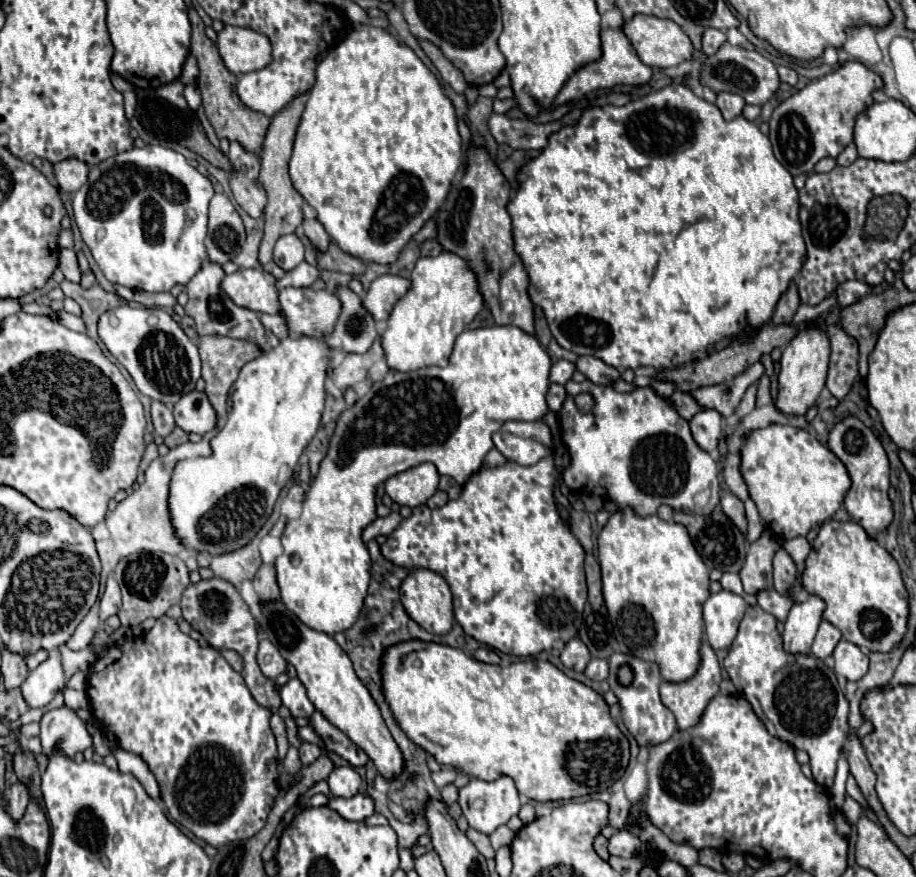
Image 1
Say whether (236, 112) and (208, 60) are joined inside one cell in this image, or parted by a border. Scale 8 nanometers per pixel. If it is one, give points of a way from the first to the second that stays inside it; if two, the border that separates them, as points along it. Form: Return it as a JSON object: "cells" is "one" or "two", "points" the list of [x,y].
{"cells":"one","points":[[222,86]]}

